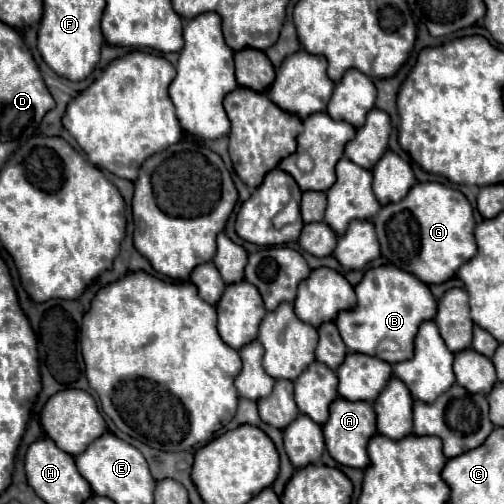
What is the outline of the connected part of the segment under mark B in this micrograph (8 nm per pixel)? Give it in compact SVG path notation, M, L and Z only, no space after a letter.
M381 265L365 273L363 281L355 287L355 293L357 307L351 311L341 311L335 319L347 349L351 353L365 353L383 359L391 365L403 359L411 359L417 327L423 321L433 319L437 311L437 301L431 295L429 287L419 283L415 275L407 275L407 271L399 271L391 265Z

